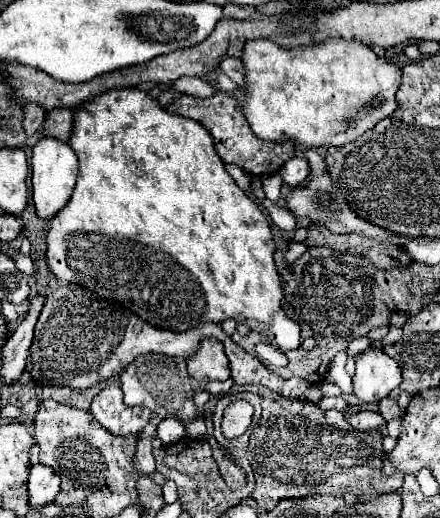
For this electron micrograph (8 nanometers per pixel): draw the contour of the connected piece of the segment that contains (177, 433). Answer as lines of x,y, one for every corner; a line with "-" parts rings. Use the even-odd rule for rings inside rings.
167,417
157,425
157,433
159,433
159,439
163,441
163,445
177,443
179,439
185,437
185,425
177,417

